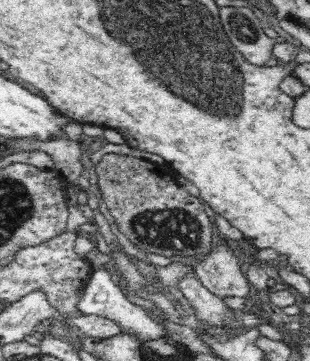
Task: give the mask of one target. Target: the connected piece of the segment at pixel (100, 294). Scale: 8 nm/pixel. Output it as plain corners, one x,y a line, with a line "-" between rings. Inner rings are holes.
101,268
93,271
85,281
86,293
75,303
78,315
100,315
114,321
121,332
135,337
141,344
153,343
156,339
167,336
165,326
158,321
147,309
131,304
121,292
116,278
110,268

